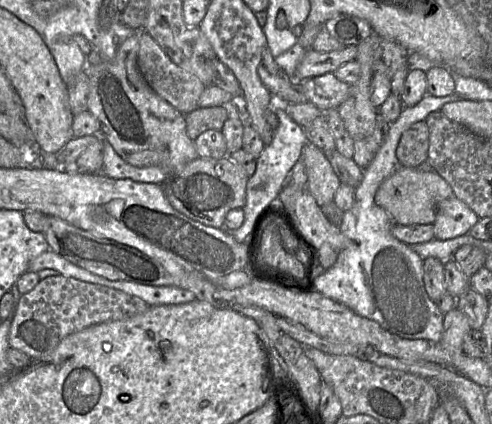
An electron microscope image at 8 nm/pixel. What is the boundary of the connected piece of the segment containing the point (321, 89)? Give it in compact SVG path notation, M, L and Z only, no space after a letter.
M332 72L307 79L303 82L308 102L322 112L339 108L350 94L351 85L339 80Z

